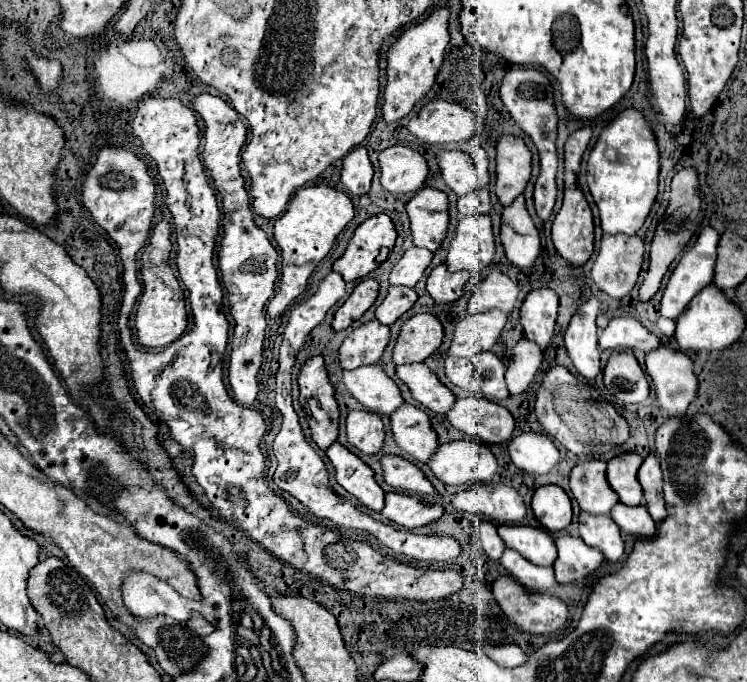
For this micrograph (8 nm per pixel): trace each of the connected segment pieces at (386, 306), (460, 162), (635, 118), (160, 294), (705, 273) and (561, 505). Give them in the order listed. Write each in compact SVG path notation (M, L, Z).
M390 286L388 296L376 308L376 320L392 326L404 312L408 312L416 302L416 292L406 286Z
M458 150L438 154L438 166L444 182L458 194L466 196L472 192L472 158Z
M624 110L602 130L588 158L588 186L606 234L632 236L640 230L658 194L658 172L660 154L652 128L638 110Z
M166 220L158 222L148 238L148 244L142 254L142 296L140 304L134 316L134 328L138 342L146 348L164 348L178 340L182 332L188 328L188 314L186 314L186 302L184 302L184 290L176 280L174 270L170 268L170 252L172 252L172 242L170 242L172 230Z
M706 226L706 228L700 232L696 244L680 258L680 262L676 264L676 268L674 268L674 272L672 272L668 284L666 284L666 290L664 290L664 296L662 296L662 302L660 302L660 314L662 314L664 318L676 320L676 318L680 316L680 312L690 304L690 300L692 300L702 288L706 288L708 284L714 282L714 264L716 264L718 238L720 238L720 234L718 234L714 228Z
M540 486L532 498L532 510L550 532L564 530L572 520L572 506L568 494L560 486Z

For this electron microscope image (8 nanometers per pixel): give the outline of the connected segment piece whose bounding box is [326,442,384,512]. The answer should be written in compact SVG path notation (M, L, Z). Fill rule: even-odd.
M334 442L326 456L330 458L334 470L336 470L336 482L356 496L366 508L380 512L384 508L384 490L374 480L374 472L370 466L366 466L356 454L352 454L348 448L344 448L340 442Z

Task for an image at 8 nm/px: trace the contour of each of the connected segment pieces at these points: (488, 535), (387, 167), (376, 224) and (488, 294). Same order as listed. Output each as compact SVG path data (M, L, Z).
M480 522L480 526L478 526L478 534L480 534L480 542L482 542L482 548L484 548L484 552L492 558L492 560L500 560L500 556L502 556L502 552L504 552L504 542L502 542L502 538L498 536L498 532L496 532L496 526L492 526L490 522Z
M392 146L380 152L382 186L392 194L416 194L426 188L428 164L422 154L408 146Z
M376 214L362 222L348 242L346 252L334 262L334 270L346 280L362 280L380 266L380 248L392 250L396 230L386 214Z
M492 270L472 294L468 314L490 312L494 308L502 310L504 314L512 314L516 298L518 298L518 286L506 274Z

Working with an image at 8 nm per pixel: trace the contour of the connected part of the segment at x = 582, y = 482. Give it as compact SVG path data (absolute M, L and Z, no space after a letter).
M592 460L576 464L570 472L570 490L588 514L610 514L618 504L616 492L606 480L606 462Z

